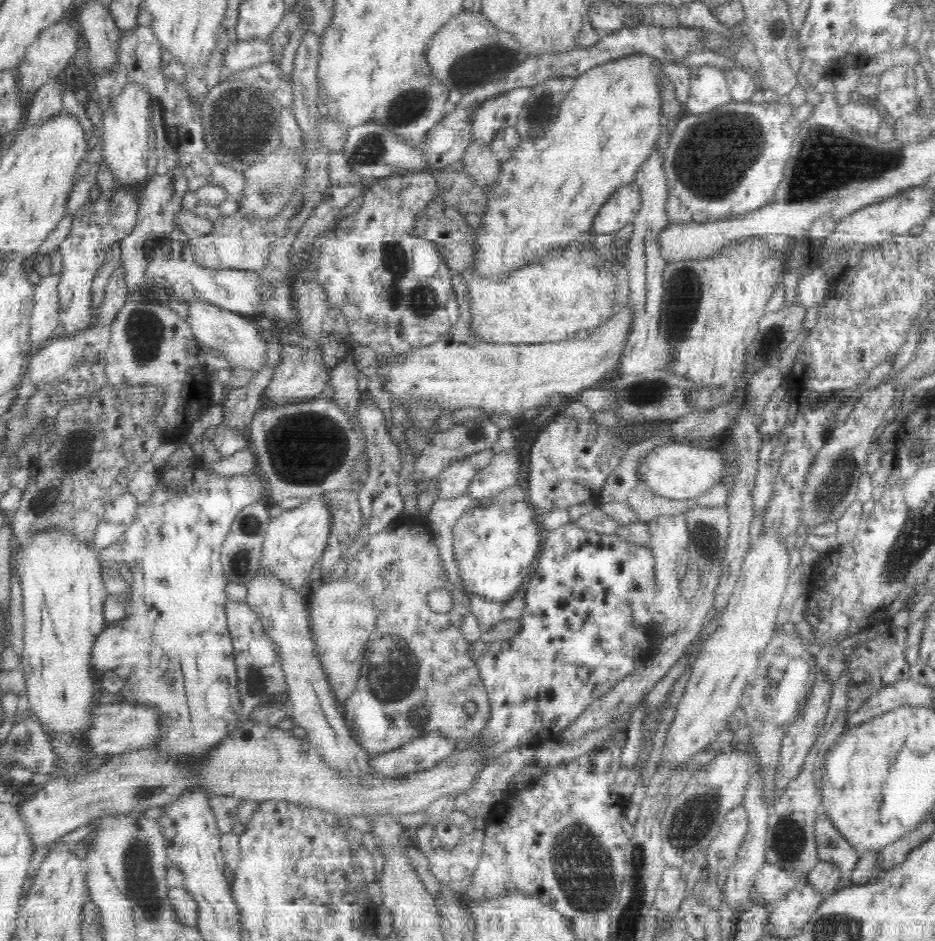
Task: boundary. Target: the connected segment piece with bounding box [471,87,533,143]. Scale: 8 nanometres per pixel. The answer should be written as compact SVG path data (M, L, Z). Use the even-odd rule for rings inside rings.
M522 87L485 100L473 117L473 140L489 143L502 128L514 127L532 95L533 87Z

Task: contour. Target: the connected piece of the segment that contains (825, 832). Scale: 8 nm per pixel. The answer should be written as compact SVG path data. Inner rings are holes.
M819 810L814 824L814 841L818 862L828 863L840 869L840 875L848 878L849 872L858 862L860 853L833 826L829 815Z

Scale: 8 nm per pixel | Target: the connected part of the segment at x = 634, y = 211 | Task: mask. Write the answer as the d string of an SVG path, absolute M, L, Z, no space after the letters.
M635 181L616 188L603 208L600 208L594 220L591 234L615 234L625 225L636 220L640 208L641 192Z

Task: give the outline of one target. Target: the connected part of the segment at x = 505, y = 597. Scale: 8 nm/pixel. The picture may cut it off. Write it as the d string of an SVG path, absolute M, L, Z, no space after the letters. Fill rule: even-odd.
M486 497L470 506L456 521L453 528L453 551L456 569L452 572L455 582L466 593L476 593L497 603L507 603L526 585L534 573L545 532L540 528L540 512L526 501L495 502Z

